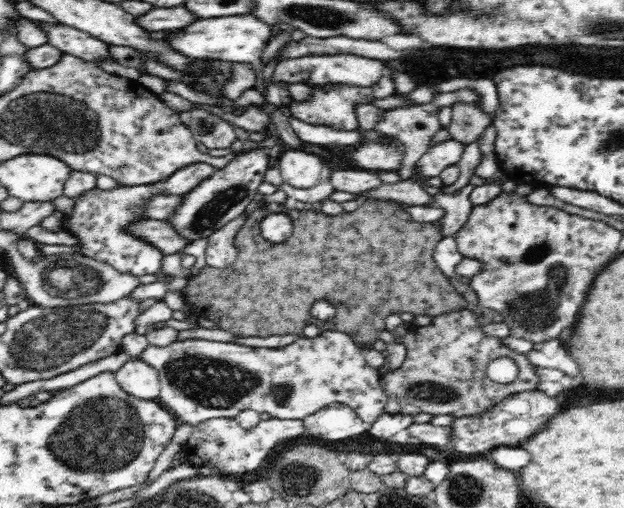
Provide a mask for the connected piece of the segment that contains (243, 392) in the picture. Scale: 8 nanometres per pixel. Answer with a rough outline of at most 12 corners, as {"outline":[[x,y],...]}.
{"outline":[[344,332],[284,348],[146,346],[181,424],[243,410],[303,420],[385,413],[378,369]]}

